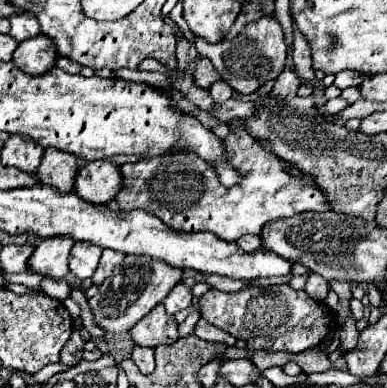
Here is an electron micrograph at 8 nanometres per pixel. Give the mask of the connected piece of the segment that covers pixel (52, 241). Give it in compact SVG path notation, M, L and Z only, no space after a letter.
M55 236L55 238L45 238L37 250L33 252L29 260L29 270L37 272L41 276L51 276L51 278L63 278L69 268L67 268L67 258L73 248L73 240L65 236Z

